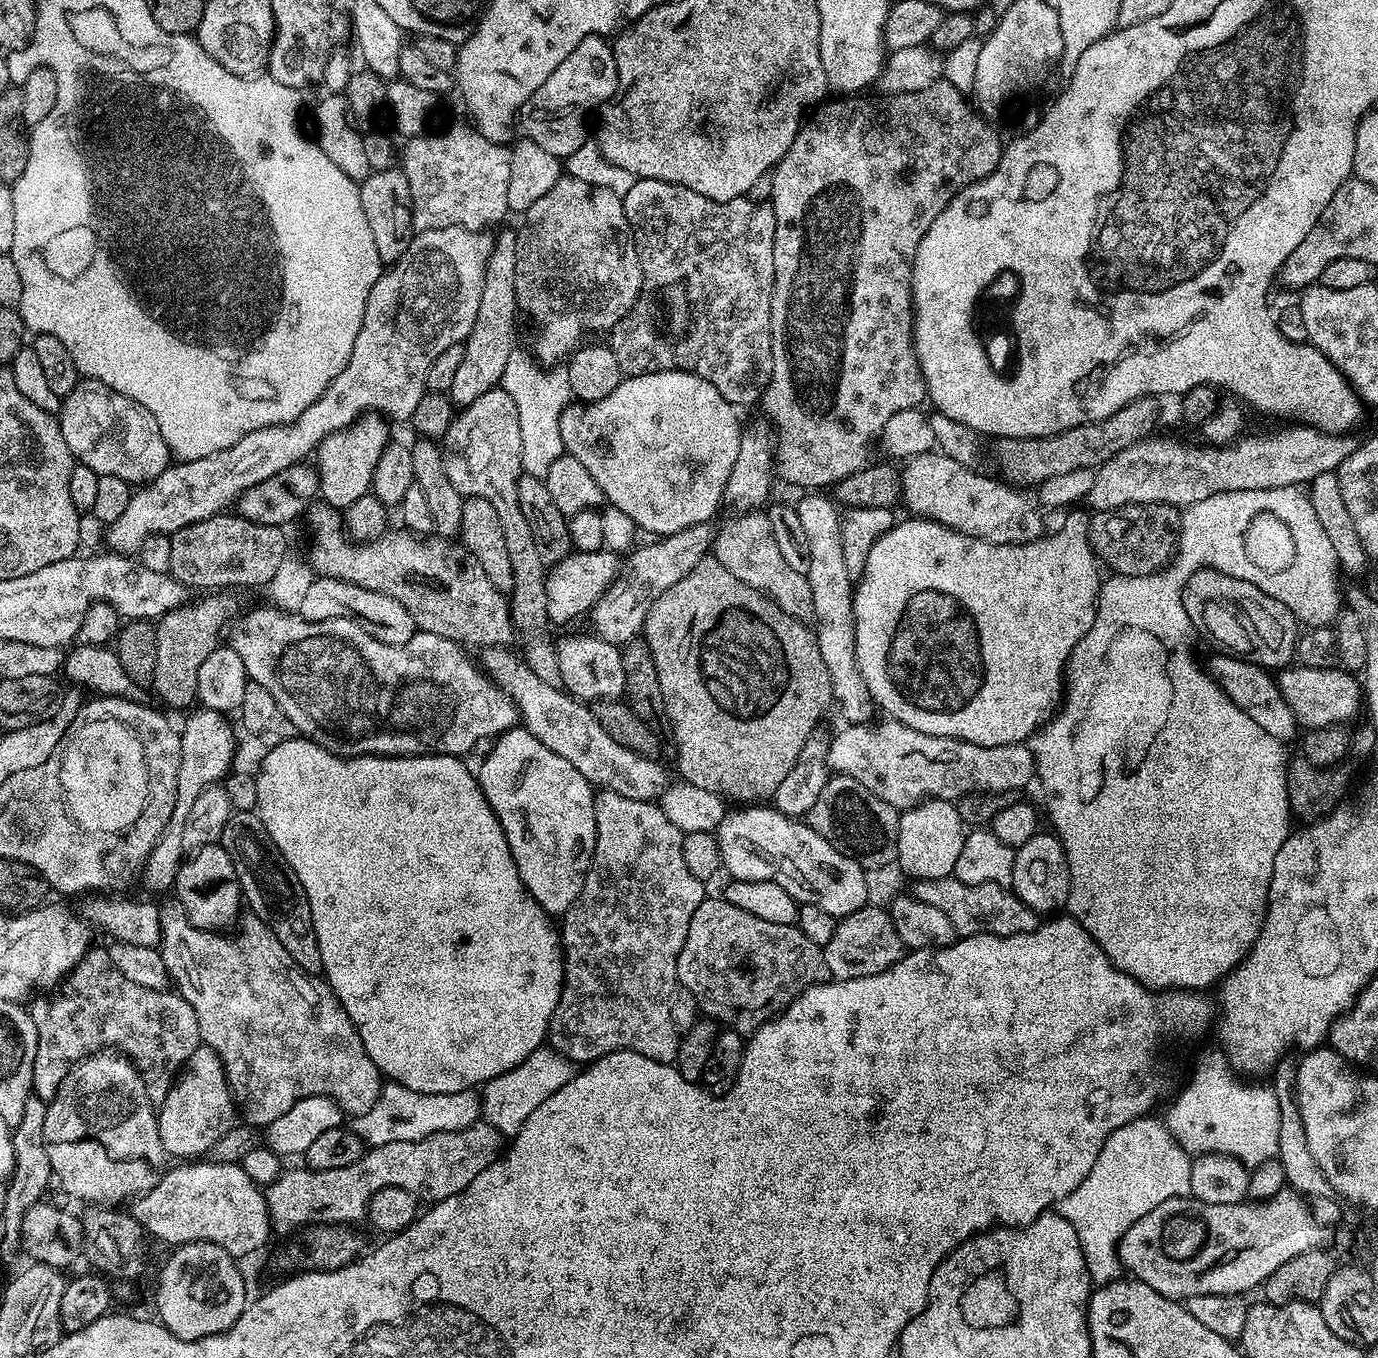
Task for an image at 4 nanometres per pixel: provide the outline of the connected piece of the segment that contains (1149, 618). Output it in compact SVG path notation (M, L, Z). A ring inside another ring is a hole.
M1279 488L1278 490L1234 490L1226 494L1214 494L1210 498L1202 498L1202 502L1194 502L1183 509L1180 518L1179 535L1182 542L1176 545L1176 554L1159 572L1151 572L1145 576L1122 576L1112 574L1101 583L1100 595L1096 597L1096 617L1094 626L1072 648L1072 656L1068 659L1066 669L1066 687L1062 693L1062 703L1053 719L1043 725L1030 738L1033 760L1036 763L1035 779L1040 782L1044 791L1044 800L1048 803L1048 816L1052 819L1051 831L1060 839L1066 854L1066 862L1070 870L1070 894L1066 905L1072 919L1078 921L1083 928L1096 940L1106 958L1119 970L1147 988L1156 990L1205 990L1218 978L1223 978L1237 968L1244 960L1246 953L1252 948L1257 934L1264 927L1264 912L1268 909L1268 891L1270 878L1274 874L1274 858L1278 858L1278 850L1282 850L1282 842L1290 835L1288 820L1288 766L1290 755L1285 741L1270 738L1250 714L1243 712L1221 690L1219 684L1208 675L1207 671L1192 657L1192 635L1194 629L1186 614L1184 605L1184 587L1191 576L1199 568L1216 568L1222 574L1233 576L1239 580L1260 585L1269 596L1282 602L1296 615L1301 625L1309 629L1331 625L1342 611L1342 588L1336 577L1338 565L1334 546L1327 536L1326 530L1318 523L1314 515L1314 506L1308 500L1308 493L1296 488ZM1286 530L1292 530L1298 540L1298 556L1296 566L1282 576L1268 578L1264 572L1248 564L1244 550L1250 550L1250 556L1264 568L1276 570L1286 566L1292 556L1292 544L1286 536Z

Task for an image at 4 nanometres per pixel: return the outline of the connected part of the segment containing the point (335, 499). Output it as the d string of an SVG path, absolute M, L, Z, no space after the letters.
M365 414L350 426L330 434L320 443L314 453L314 466L320 477L319 499L331 508L343 510L350 502L358 502L358 498L369 495L374 466L378 466L378 458L382 458L382 450L390 443L388 436L389 421L379 414Z

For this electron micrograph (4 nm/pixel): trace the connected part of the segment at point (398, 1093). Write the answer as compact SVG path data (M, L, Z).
M389 1081L381 1087L379 1098L364 1115L353 1117L350 1127L371 1147L387 1142L420 1141L430 1134L462 1130L481 1119L480 1097L475 1089L455 1091L454 1094L422 1094Z

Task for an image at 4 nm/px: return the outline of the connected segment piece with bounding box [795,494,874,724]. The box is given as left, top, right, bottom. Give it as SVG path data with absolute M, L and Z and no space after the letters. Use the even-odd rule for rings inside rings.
M804 494L800 500L800 504L795 505L798 519L802 522L802 527L806 529L806 539L810 545L810 570L806 573L808 581L810 582L810 594L814 598L814 614L812 620L814 621L814 631L816 634L816 641L818 642L818 650L822 650L822 662L826 662L826 674L830 674L830 686L832 687L832 698L835 707L840 707L840 712L845 716L845 721L848 724L867 724L873 719L874 705L872 703L872 695L866 686L866 678L862 678L862 670L858 670L858 658L856 657L856 643L854 642L854 606L852 605L852 594L854 591L854 581L850 578L850 574L846 574L846 565L844 556L842 555L842 530L840 529L840 518L842 515L841 509L838 507L835 499L829 498L824 494Z

